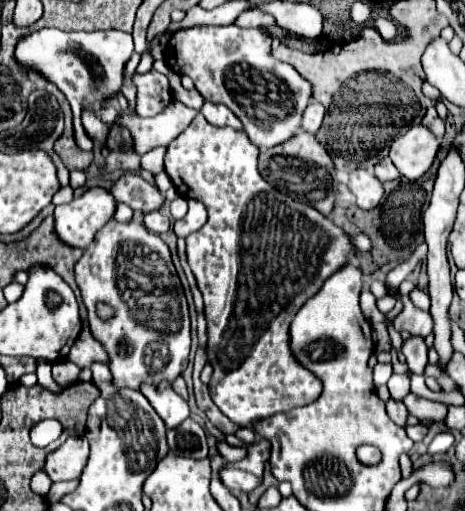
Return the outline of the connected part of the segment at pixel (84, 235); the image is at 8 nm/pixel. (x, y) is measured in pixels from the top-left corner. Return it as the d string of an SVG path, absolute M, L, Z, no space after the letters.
M93 187L71 203L55 207L55 231L69 247L87 247L113 213L113 195L107 189Z

